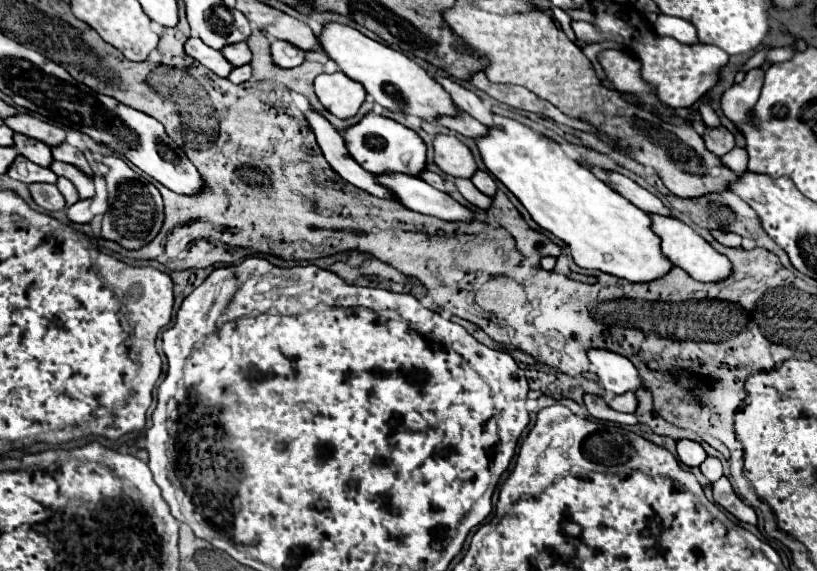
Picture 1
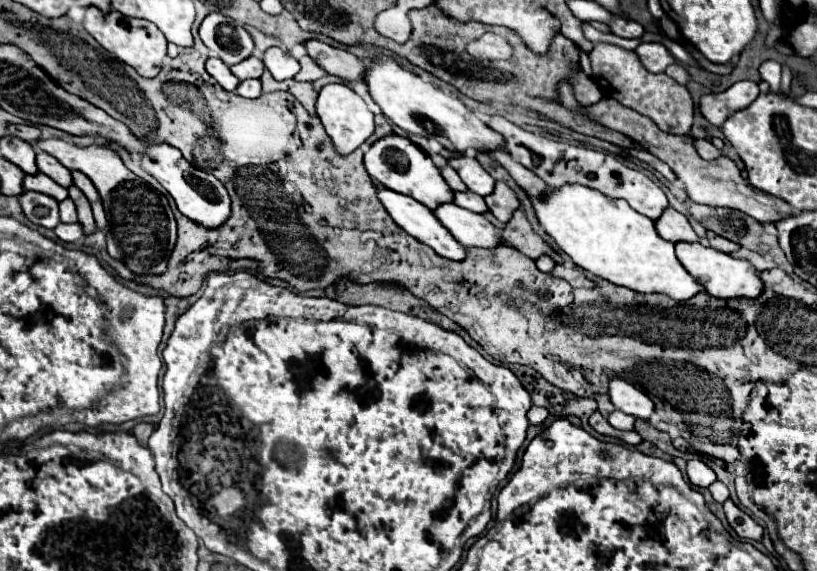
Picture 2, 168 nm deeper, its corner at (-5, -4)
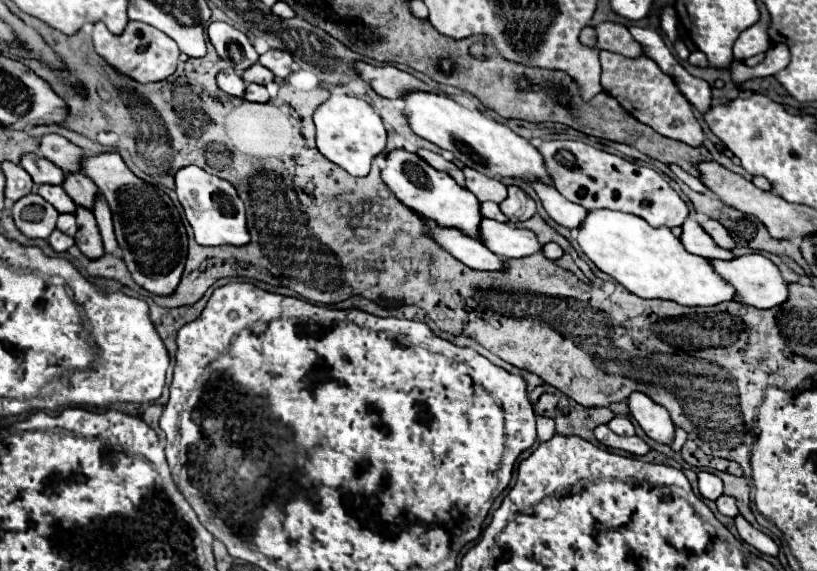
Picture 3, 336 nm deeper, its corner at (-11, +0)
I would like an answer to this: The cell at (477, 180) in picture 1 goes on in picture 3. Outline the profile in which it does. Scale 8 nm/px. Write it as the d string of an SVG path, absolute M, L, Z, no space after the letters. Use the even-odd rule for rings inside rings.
M508 186L508 198L500 204L500 208L512 224L528 220L536 214L536 202L518 186Z

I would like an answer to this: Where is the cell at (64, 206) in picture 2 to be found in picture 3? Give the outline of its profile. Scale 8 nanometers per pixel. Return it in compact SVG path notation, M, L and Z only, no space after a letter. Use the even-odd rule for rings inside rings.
M58 216L56 228L68 236L74 236L76 234L76 218L74 216Z

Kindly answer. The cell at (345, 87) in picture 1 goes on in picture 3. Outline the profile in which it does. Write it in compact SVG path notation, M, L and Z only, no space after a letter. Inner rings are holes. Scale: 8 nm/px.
M332 94L324 104L320 104L314 112L314 124L316 124L316 146L318 150L334 164L342 166L352 176L368 176L372 160L384 152L386 148L386 130L376 116L374 108L354 96L346 94Z

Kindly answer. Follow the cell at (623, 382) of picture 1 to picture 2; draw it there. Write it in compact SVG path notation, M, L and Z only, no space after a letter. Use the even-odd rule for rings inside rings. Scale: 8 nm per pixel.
M610 374L608 382L610 382L610 390L608 390L610 400L618 410L642 420L650 420L654 404L642 390L638 390L634 384L624 380L620 374Z

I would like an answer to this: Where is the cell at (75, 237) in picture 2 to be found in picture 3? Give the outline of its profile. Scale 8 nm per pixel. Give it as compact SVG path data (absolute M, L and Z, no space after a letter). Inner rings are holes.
M52 232L52 236L48 238L48 244L52 246L52 250L54 252L66 252L72 244L74 244L74 238L70 238L70 236L64 236L62 232Z

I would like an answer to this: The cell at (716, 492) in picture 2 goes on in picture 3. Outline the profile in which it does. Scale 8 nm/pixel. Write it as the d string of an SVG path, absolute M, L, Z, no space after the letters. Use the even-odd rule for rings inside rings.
M720 496L720 500L716 500L716 506L720 510L720 514L728 516L728 518L736 518L738 516L738 506L736 500L730 496Z

